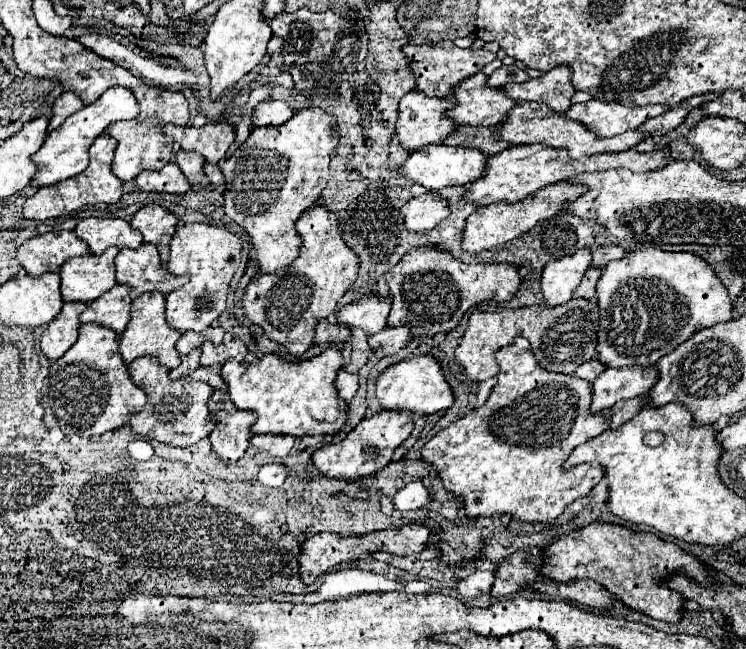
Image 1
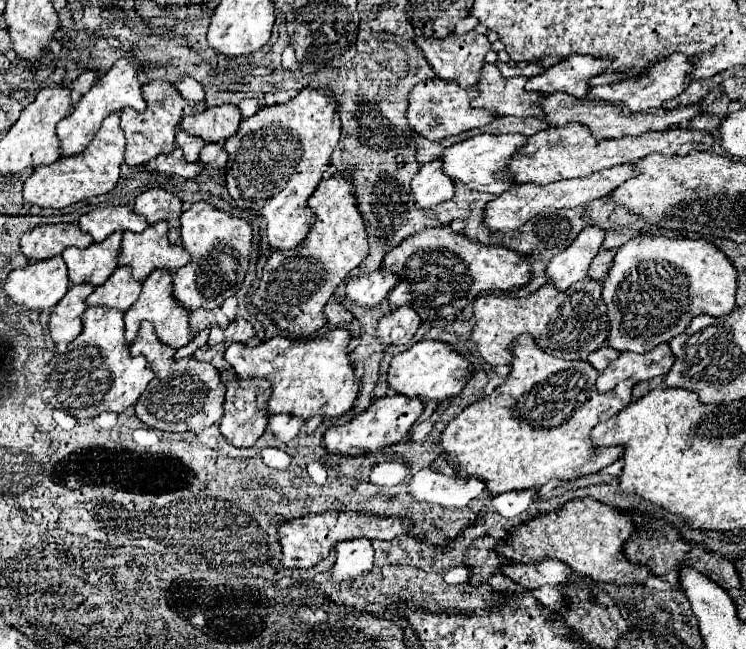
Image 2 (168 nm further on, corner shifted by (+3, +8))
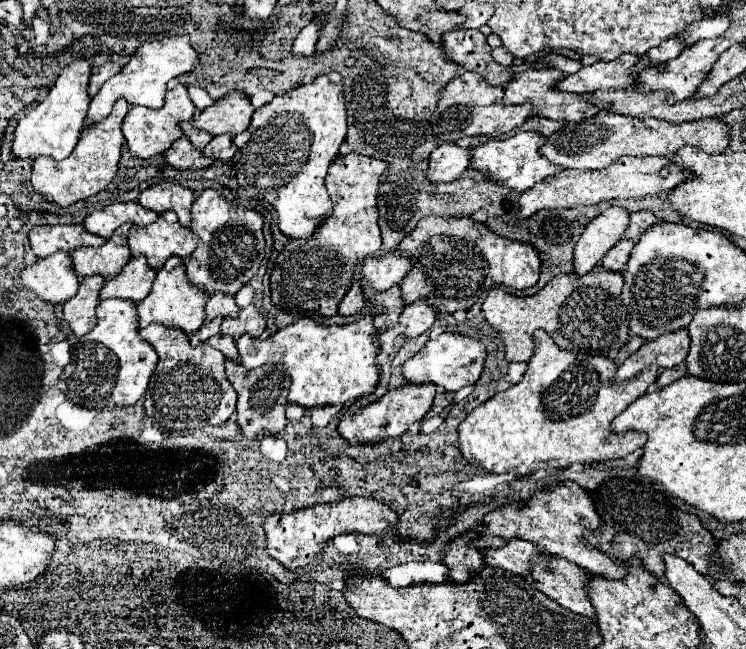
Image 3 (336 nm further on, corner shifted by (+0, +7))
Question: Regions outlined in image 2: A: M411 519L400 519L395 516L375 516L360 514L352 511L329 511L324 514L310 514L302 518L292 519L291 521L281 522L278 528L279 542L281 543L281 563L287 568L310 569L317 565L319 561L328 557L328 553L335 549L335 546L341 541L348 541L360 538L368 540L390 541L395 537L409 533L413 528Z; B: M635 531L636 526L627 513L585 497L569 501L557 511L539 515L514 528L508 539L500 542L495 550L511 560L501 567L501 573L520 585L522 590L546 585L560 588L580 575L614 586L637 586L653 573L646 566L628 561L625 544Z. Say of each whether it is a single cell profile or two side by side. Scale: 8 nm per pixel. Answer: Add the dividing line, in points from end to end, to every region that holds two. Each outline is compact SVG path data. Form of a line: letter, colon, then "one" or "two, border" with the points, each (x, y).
A: one
B: two, border (511, 561), (533, 564), (542, 558), (561, 560), (576, 575)

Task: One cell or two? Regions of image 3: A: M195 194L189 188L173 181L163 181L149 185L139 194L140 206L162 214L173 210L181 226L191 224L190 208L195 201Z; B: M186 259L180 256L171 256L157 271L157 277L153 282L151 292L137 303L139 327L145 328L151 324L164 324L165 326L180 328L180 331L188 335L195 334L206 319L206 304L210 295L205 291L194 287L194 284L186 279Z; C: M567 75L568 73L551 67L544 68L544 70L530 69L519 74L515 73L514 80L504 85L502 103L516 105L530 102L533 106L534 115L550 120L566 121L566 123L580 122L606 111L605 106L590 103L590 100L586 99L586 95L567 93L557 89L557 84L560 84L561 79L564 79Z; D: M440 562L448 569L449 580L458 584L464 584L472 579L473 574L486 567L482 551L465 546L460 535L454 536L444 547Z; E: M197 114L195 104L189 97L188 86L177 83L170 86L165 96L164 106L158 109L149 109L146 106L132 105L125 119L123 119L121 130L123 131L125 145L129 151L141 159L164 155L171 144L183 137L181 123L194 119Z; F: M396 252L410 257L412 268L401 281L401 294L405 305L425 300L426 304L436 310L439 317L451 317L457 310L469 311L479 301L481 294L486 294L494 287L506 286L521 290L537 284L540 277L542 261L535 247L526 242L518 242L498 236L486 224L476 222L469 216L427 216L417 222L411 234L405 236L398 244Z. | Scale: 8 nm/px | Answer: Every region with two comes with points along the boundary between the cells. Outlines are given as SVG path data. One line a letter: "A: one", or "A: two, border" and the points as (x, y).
A: one
B: one
C: one
D: one
E: one
F: one

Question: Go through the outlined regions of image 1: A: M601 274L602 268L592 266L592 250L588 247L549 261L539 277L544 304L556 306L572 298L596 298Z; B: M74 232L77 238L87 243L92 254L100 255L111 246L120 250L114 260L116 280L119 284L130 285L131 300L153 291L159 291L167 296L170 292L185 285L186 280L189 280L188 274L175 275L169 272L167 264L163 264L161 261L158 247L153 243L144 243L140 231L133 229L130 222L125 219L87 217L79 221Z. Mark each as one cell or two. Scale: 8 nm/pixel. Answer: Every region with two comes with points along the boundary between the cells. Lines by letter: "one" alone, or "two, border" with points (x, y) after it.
A: two, border (592, 266), (582, 275), (580, 282), (572, 292), (573, 297)
B: two, border (143, 241), (138, 247), (125, 246), (119, 249)

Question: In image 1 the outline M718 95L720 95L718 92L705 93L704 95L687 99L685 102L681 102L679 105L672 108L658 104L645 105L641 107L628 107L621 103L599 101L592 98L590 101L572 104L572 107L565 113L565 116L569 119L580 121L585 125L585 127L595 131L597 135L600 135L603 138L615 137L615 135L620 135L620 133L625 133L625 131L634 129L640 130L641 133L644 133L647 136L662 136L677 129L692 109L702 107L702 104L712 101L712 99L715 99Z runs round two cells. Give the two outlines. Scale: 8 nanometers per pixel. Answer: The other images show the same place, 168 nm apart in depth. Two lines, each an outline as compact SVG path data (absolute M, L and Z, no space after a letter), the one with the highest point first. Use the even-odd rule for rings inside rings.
M712 92L687 99L685 102L679 103L676 107L670 108L669 111L664 111L662 115L656 115L656 117L647 120L646 123L638 127L638 130L647 136L666 135L674 129L677 129L692 109L702 107L702 104L712 101L712 99L715 99L718 95L720 95L720 93Z
M592 98L590 101L572 104L565 116L580 121L585 127L605 138L638 129L647 120L669 110L670 107L666 105L628 107L621 103L599 101Z

